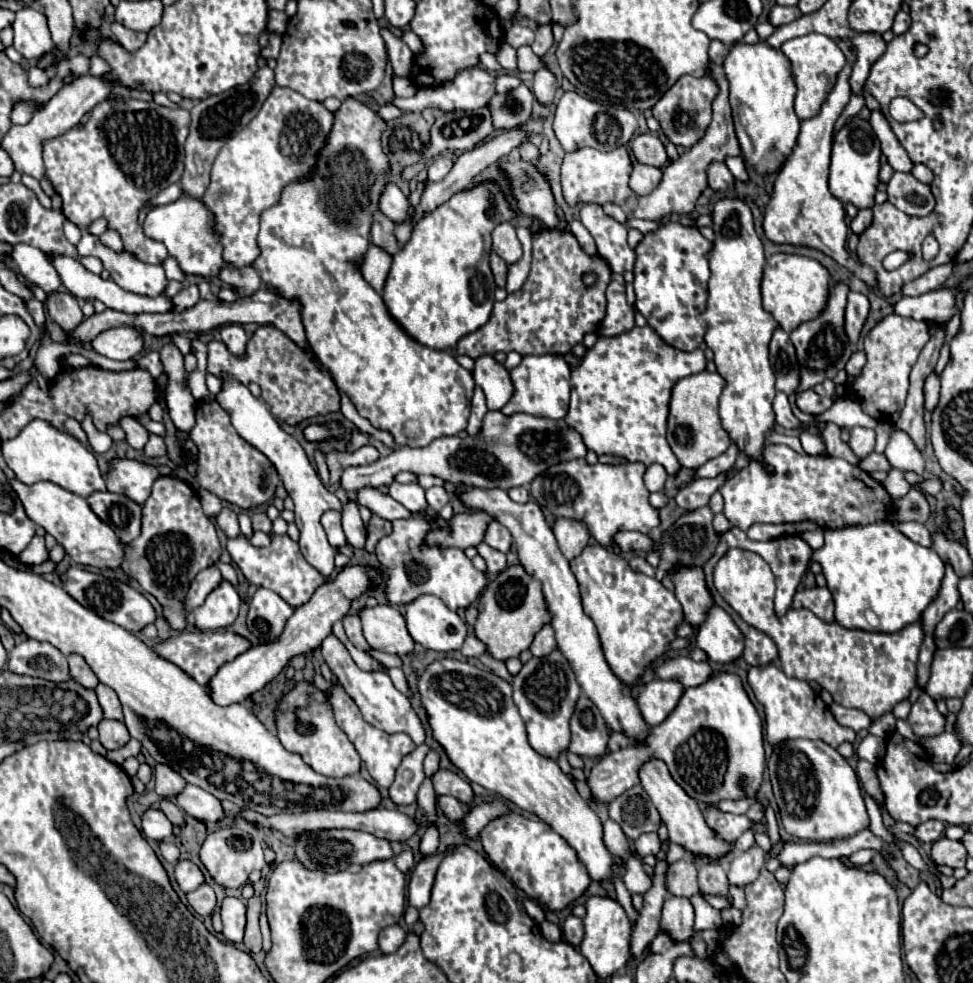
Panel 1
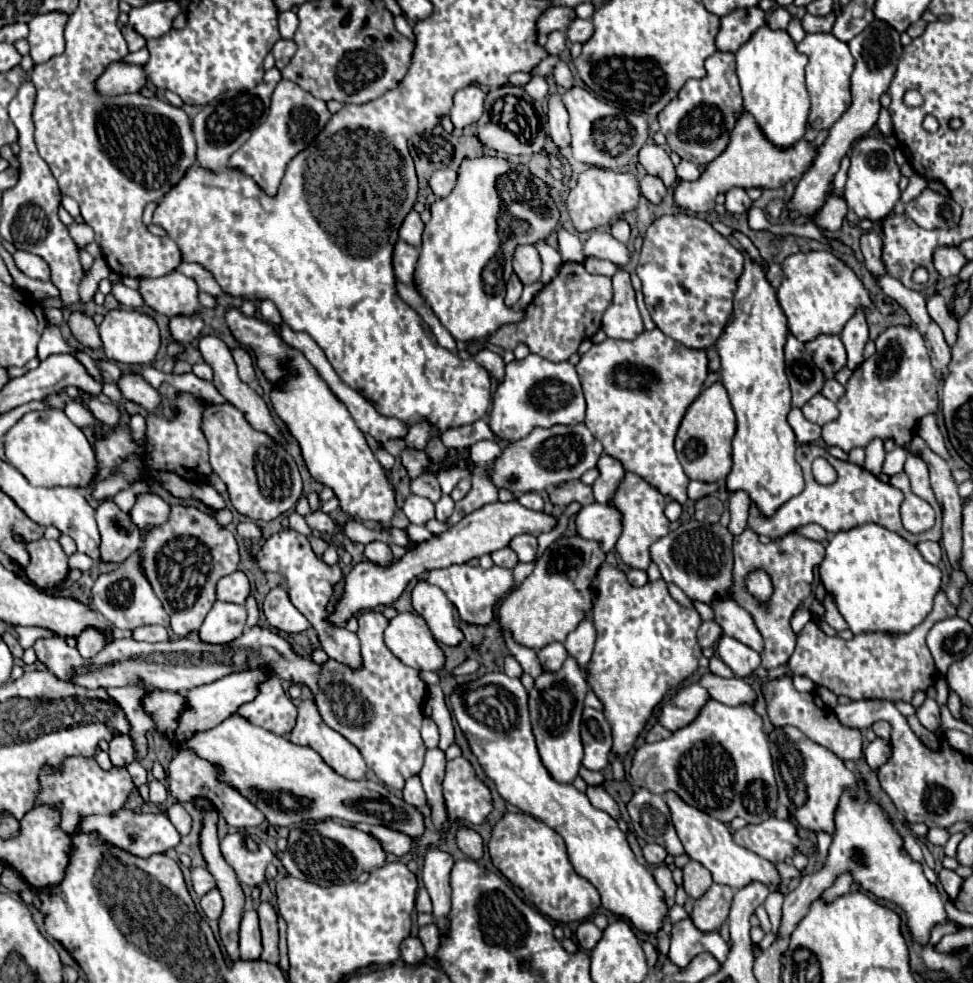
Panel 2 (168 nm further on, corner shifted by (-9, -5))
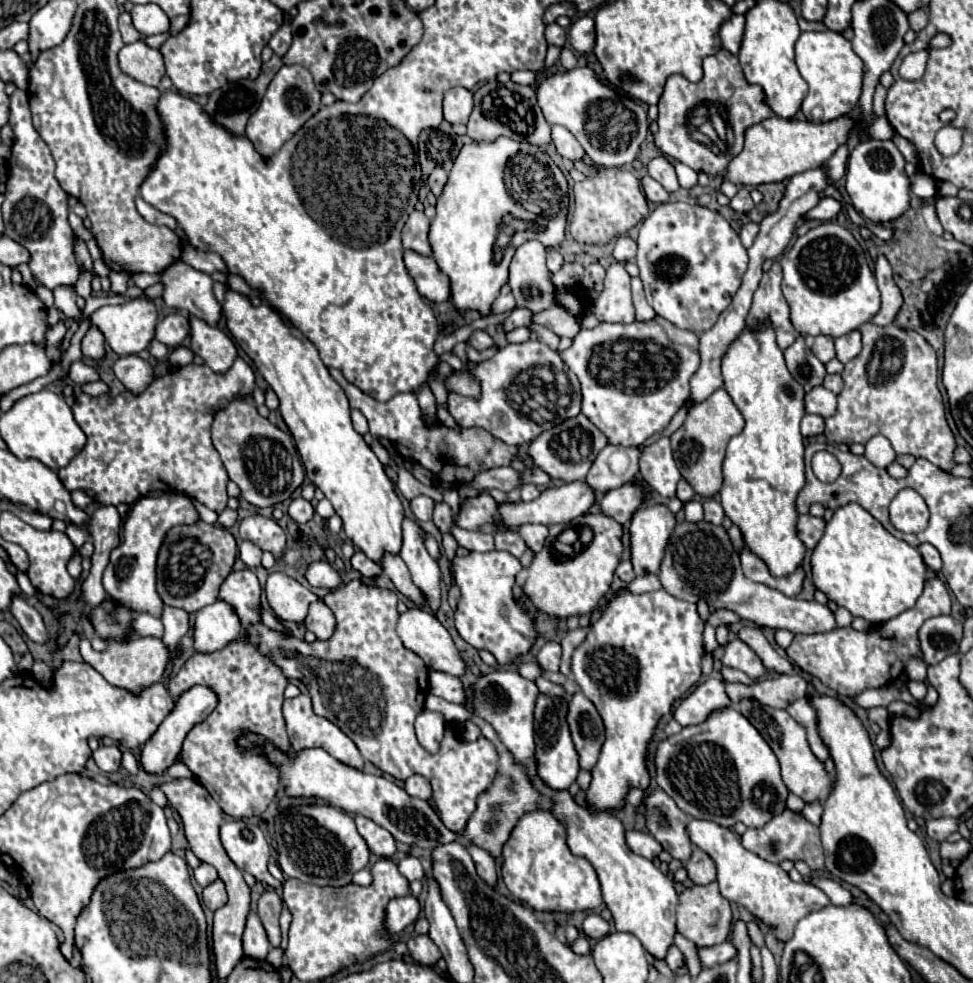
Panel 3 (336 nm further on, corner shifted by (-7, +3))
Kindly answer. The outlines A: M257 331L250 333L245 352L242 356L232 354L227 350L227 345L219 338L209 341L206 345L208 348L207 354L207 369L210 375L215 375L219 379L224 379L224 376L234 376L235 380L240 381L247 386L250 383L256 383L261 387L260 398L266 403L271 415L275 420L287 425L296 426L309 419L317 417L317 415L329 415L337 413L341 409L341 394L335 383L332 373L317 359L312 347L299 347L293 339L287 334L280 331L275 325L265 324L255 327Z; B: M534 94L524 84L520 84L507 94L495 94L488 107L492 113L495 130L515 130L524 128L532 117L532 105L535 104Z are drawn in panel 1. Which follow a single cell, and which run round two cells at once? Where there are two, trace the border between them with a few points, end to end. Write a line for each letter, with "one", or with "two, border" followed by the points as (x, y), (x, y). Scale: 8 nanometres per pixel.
A: one
B: one

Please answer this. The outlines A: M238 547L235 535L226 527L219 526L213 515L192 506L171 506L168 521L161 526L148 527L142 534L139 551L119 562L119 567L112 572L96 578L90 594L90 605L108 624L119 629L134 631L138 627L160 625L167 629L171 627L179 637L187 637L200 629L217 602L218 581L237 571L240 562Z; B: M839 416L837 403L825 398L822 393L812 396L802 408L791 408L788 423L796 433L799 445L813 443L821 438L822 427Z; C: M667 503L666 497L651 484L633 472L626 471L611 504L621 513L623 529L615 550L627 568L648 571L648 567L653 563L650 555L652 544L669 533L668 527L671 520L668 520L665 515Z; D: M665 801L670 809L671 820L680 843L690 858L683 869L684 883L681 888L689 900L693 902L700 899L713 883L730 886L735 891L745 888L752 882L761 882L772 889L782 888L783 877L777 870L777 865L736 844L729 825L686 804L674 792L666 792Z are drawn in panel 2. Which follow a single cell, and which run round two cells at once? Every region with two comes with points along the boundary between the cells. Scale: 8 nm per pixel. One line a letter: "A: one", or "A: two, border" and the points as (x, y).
A: two, border (140, 550), (140, 565), (163, 610), (169, 617), (171, 626)
B: two, border (801, 409), (801, 413), (807, 419), (820, 426)
C: one
D: two, border (690, 859), (698, 861), (709, 872), (713, 882)

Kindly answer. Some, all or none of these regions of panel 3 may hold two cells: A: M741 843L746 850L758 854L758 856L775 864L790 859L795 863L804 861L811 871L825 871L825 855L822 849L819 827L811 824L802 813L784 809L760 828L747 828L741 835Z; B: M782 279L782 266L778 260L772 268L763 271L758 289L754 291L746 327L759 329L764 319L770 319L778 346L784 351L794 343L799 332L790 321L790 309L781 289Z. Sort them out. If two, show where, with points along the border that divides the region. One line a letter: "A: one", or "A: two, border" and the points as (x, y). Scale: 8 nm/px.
A: one
B: one

